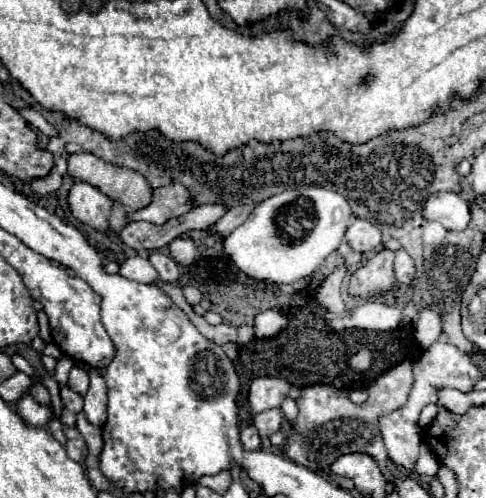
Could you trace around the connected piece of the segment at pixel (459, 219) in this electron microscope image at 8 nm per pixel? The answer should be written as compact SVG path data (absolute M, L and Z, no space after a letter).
M440 191L428 197L424 205L424 217L428 221L438 221L446 229L462 231L470 223L470 207L460 193Z

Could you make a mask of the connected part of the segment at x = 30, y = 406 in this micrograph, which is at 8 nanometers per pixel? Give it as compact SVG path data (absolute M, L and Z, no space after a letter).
M26 393L18 399L18 415L22 417L22 421L26 425L42 427L42 429L48 429L48 423L52 419L58 419L58 415L54 413L54 409L50 405L36 403L30 393Z

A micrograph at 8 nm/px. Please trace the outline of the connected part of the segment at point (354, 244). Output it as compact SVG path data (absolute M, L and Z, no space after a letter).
M356 217L350 223L348 231L346 231L346 241L348 241L348 245L354 251L370 253L372 249L380 247L380 243L382 243L382 231L374 223L370 223L370 221L362 219L362 217Z

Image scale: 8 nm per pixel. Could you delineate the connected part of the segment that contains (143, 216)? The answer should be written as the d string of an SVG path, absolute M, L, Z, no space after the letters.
M170 183L154 189L154 199L148 207L128 213L128 223L132 221L148 221L154 225L164 225L174 217L188 213L194 207L194 197L190 189L180 183Z

